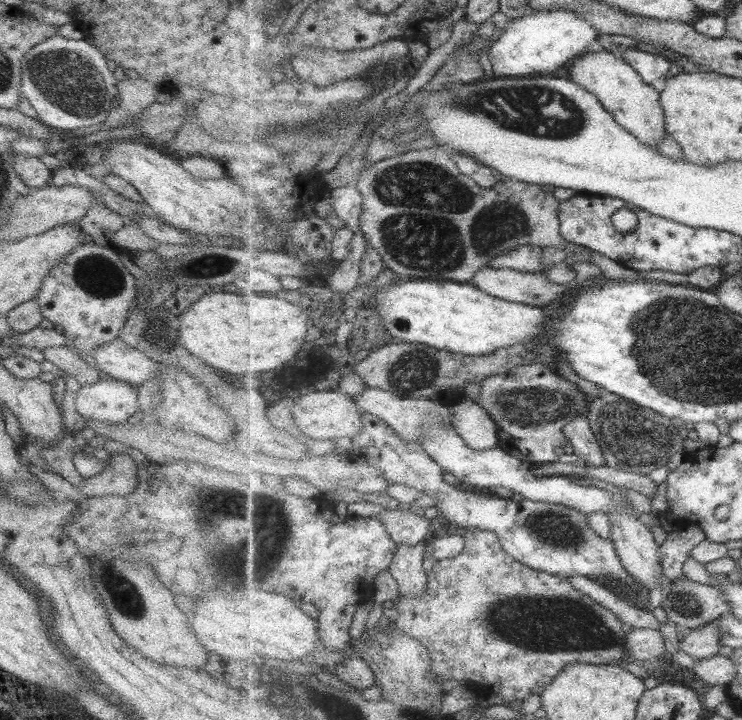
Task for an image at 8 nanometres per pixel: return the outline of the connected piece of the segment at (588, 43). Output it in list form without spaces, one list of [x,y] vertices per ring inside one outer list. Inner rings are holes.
[[[568,9],[531,10],[525,16],[518,17],[509,25],[506,32],[491,47],[489,58],[494,64],[496,77],[547,76],[555,70],[575,61],[595,44],[599,30],[579,12]]]

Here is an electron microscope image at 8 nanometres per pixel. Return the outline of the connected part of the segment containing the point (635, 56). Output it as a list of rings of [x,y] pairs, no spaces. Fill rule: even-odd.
[[[637,48],[628,49],[624,58],[645,78],[647,83],[652,84],[660,78],[667,78],[666,75],[672,68],[672,62],[664,56],[650,54]]]

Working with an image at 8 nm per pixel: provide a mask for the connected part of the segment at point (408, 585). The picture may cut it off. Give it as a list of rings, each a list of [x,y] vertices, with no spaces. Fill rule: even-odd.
[[[421,542],[418,546],[402,544],[395,550],[391,571],[400,583],[401,596],[417,598],[424,596],[429,589],[430,577],[424,568],[429,543]]]

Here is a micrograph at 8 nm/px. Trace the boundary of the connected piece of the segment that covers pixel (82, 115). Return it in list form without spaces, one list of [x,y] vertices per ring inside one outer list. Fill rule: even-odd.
[[[54,35],[36,44],[21,60],[21,92],[28,98],[36,109],[37,118],[46,128],[66,129],[74,131],[92,124],[100,124],[106,120],[108,112],[112,110],[112,103],[118,99],[116,77],[108,69],[107,58],[92,46],[87,40],[73,40],[64,36]]]

